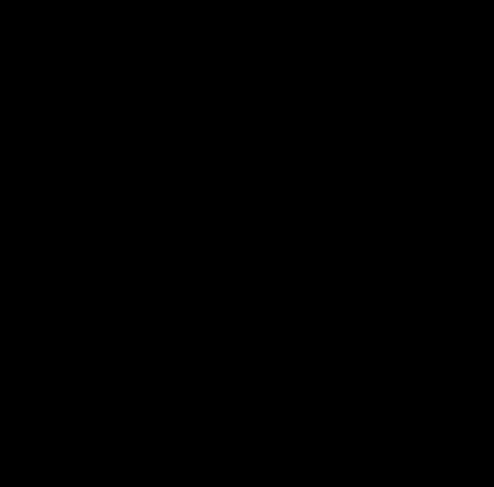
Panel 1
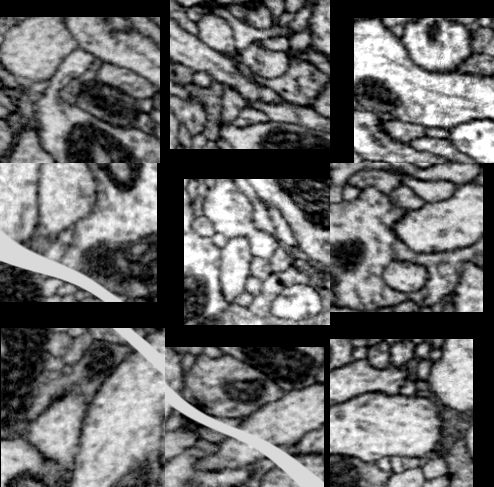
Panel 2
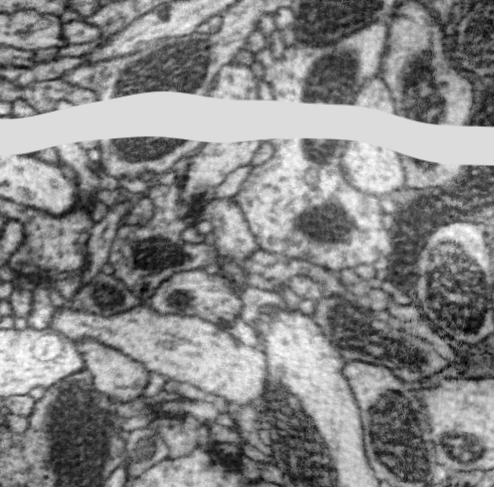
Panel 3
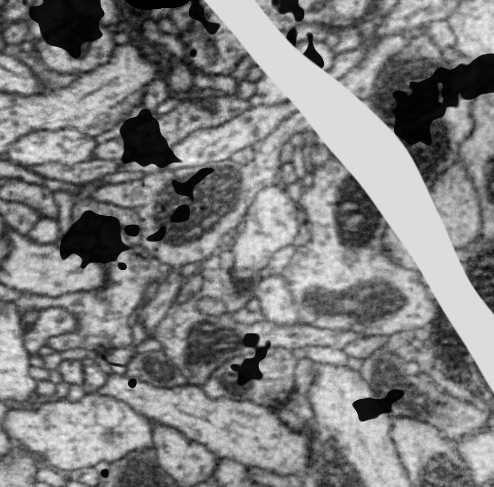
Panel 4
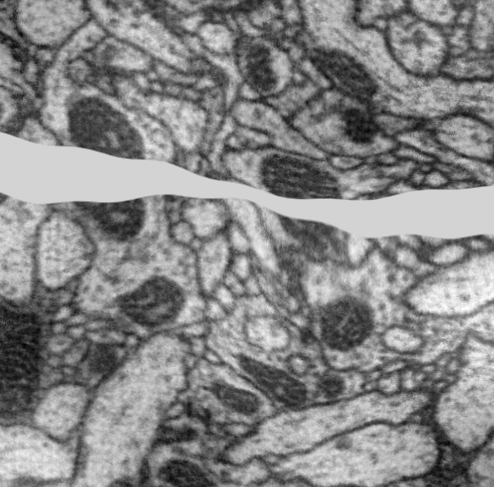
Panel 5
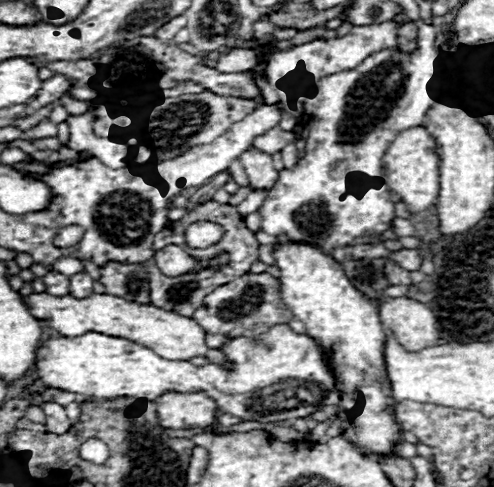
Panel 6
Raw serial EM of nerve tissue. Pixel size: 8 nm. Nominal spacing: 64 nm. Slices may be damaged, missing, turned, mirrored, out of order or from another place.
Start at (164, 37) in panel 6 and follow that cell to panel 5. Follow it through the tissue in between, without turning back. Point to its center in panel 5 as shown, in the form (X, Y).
(308, 68)

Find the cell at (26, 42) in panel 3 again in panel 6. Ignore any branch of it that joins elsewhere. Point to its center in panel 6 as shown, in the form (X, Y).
(10, 84)

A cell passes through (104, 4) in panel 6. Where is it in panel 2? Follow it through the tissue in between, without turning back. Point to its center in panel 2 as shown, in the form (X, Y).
(363, 55)

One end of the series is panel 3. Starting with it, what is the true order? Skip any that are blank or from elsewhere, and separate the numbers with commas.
3, 4, 2, 5, 6

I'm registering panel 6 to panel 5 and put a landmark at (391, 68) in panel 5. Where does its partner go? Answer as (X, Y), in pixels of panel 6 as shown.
(90, 15)

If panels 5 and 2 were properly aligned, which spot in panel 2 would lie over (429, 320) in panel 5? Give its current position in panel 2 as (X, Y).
(428, 255)

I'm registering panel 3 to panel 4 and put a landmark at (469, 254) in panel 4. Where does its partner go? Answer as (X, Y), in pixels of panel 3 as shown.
(393, 207)

